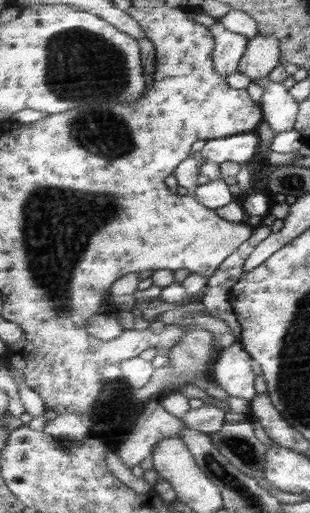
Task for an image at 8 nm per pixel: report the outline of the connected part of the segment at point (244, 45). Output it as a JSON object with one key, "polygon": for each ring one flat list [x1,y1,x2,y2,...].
{"polygon":[[217,21,210,27,216,39,214,58,219,75,229,77,240,72,242,59,250,46,246,35,231,31,222,21]]}

